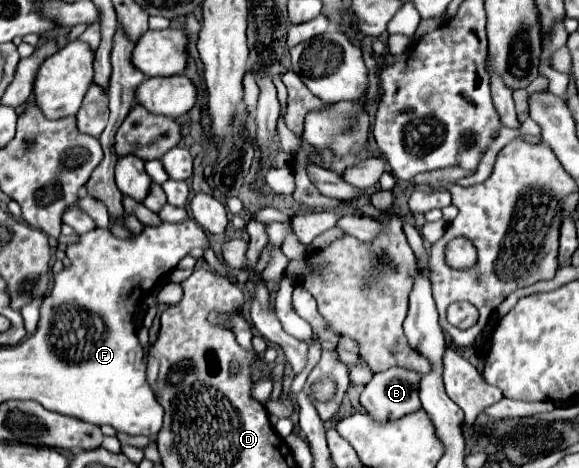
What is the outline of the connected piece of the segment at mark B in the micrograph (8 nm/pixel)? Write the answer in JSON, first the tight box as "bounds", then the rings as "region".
{"bounds":[360,368,420,424],"region":[[[392,368],[386,372],[378,372],[364,386],[360,394],[360,404],[366,414],[380,424],[388,420],[398,420],[404,414],[420,408],[418,380],[420,374],[410,370]]]}

